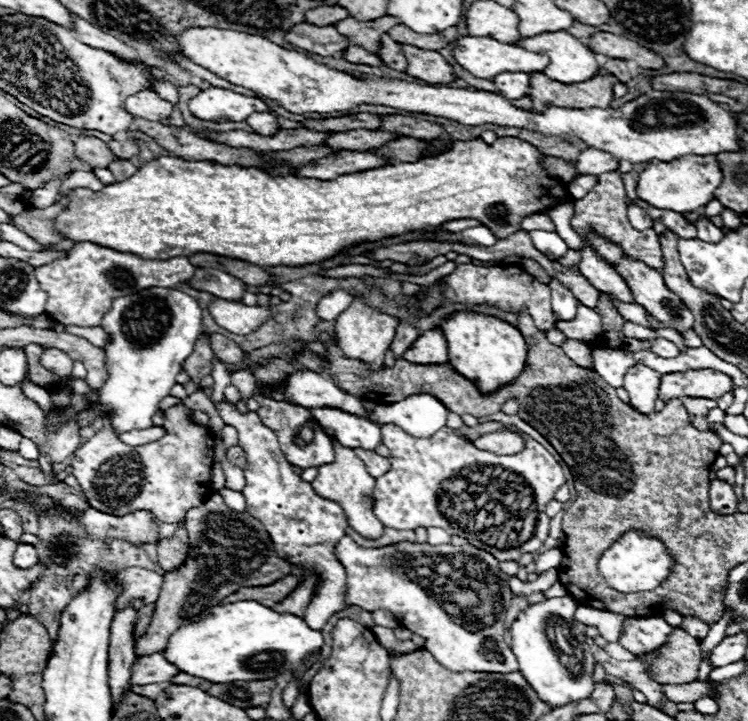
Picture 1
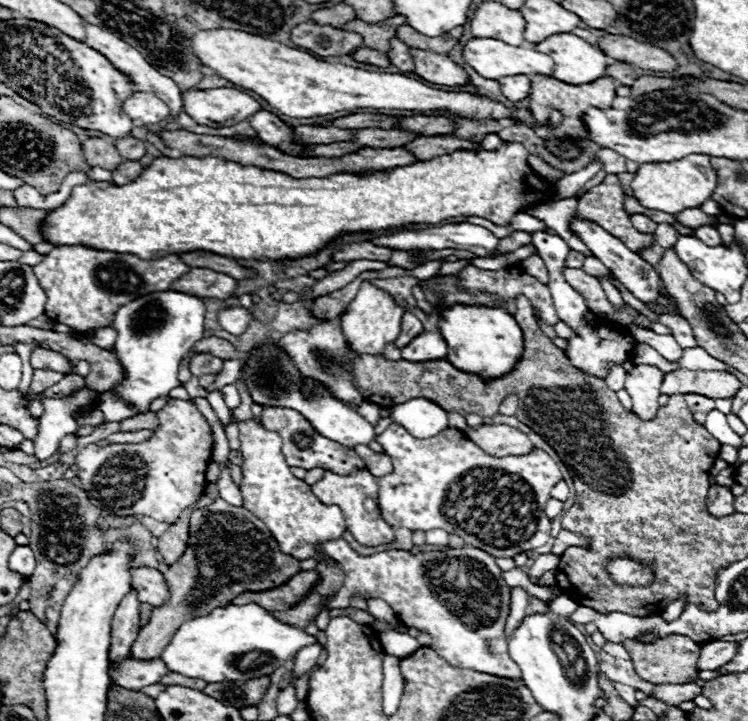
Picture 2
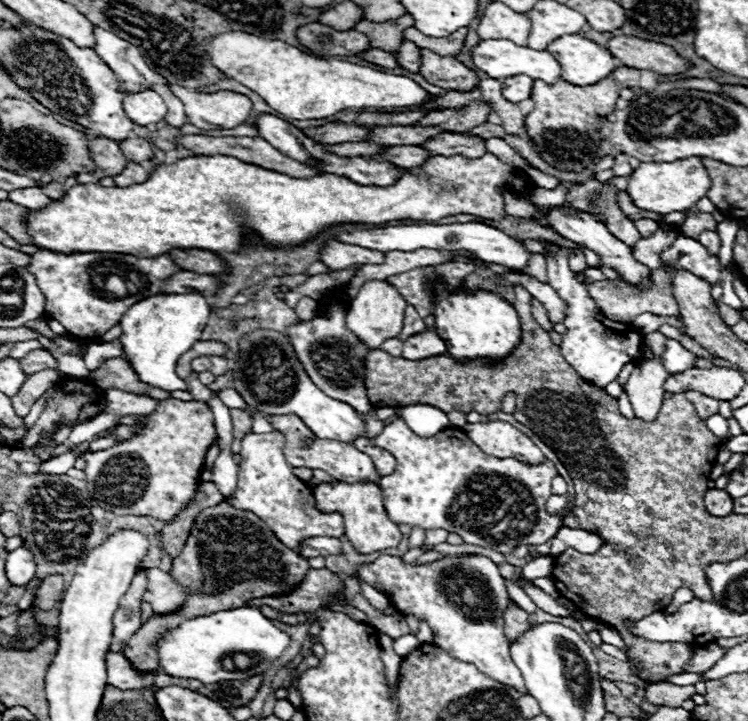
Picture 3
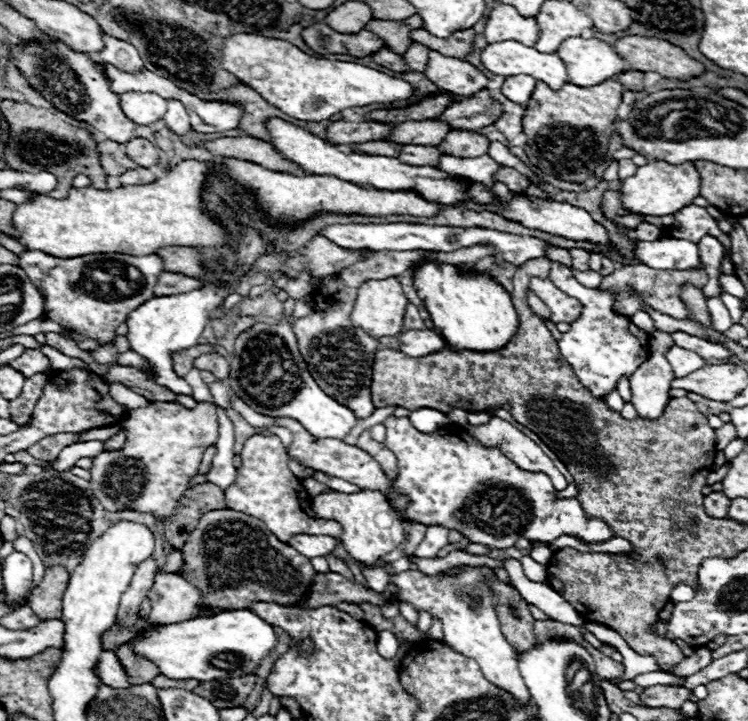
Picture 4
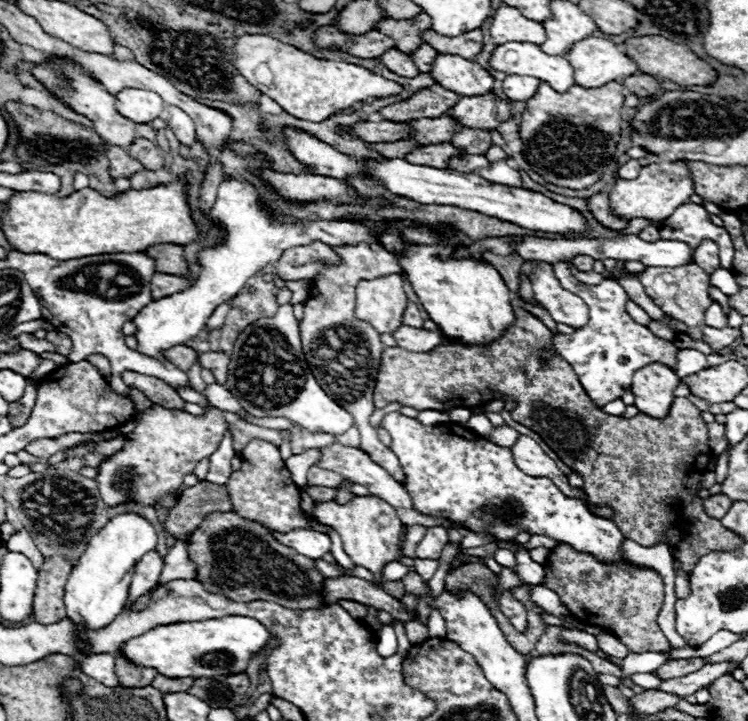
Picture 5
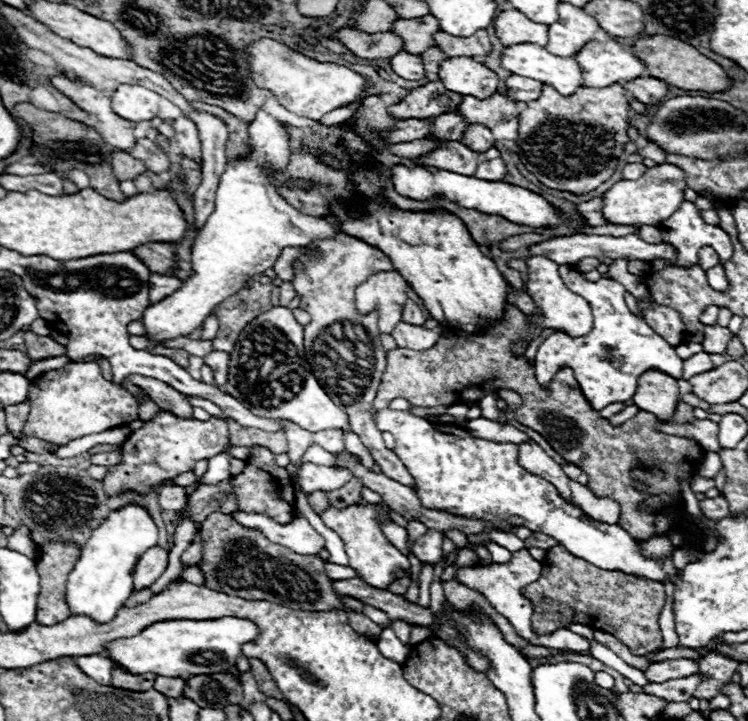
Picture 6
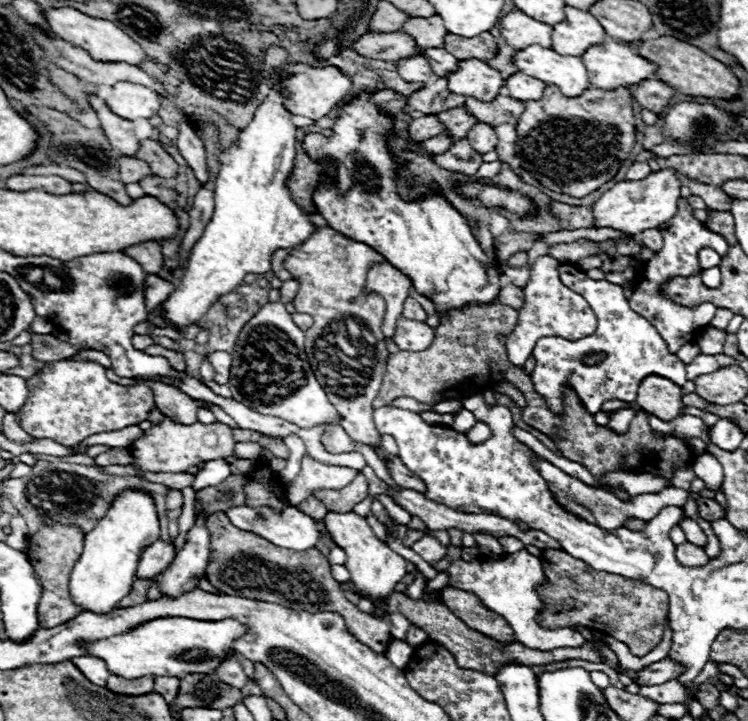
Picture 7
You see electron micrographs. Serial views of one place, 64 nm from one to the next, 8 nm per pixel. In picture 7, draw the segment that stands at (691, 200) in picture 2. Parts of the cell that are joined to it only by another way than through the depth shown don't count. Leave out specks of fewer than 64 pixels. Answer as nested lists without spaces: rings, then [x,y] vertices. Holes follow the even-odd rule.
[[[660,168],[642,180],[622,180],[594,202],[596,226],[610,226],[628,236],[636,236],[646,228],[658,228],[678,210],[680,186],[682,182],[676,178],[676,170],[672,168]]]

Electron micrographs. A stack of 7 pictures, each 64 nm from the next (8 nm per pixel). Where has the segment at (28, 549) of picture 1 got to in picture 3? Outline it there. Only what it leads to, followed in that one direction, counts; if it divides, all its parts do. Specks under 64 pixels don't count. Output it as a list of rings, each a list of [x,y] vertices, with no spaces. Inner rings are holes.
[[[16,548],[8,554],[6,574],[12,584],[16,584],[16,586],[28,584],[34,578],[34,572],[36,572],[36,564],[34,564],[34,556],[30,550]]]

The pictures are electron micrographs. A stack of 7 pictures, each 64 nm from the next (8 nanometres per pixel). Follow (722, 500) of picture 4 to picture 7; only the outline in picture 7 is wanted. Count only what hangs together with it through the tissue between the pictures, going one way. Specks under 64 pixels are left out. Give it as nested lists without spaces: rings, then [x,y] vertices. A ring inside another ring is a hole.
[[[698,498],[698,512],[708,522],[714,522],[718,518],[724,518],[722,506],[716,500],[710,500],[710,498]]]

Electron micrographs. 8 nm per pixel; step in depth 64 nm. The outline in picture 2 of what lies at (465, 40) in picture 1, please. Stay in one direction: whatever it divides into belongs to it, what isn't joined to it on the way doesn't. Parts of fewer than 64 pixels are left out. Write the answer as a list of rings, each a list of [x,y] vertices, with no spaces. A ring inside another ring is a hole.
[[[472,38],[472,40],[468,40],[464,44],[462,58],[482,78],[488,78],[488,80],[498,80],[500,76],[516,76],[516,74],[526,74],[526,76],[544,74],[544,76],[550,76],[552,68],[554,68],[554,60],[548,54],[536,52],[528,46],[510,46],[510,44],[504,44],[504,42],[494,40],[494,38]]]

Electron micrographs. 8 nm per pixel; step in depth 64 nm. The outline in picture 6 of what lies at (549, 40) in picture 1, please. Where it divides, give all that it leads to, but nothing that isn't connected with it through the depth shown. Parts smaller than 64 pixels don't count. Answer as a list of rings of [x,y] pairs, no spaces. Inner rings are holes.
[[[590,40],[574,56],[582,68],[582,86],[604,88],[646,76],[644,64],[614,40]]]

